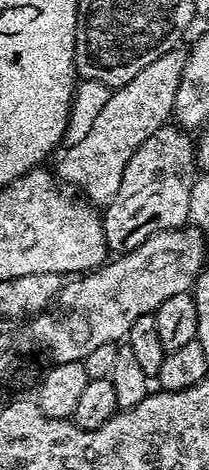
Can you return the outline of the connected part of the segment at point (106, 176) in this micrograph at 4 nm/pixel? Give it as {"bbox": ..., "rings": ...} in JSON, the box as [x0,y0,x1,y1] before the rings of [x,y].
{"bbox":[55,50,186,204],"rings":[[[186,50],[170,51],[157,57],[157,61],[153,61],[153,65],[145,65],[145,69],[141,69],[141,73],[137,73],[137,77],[133,77],[133,81],[129,81],[123,87],[114,88],[110,97],[105,101],[101,113],[97,113],[97,121],[93,121],[93,129],[89,129],[88,135],[77,145],[67,147],[63,156],[61,156],[62,154],[58,156],[58,159],[60,158],[59,165],[57,169],[55,168],[58,178],[65,183],[66,181],[72,183],[72,185],[69,184],[72,188],[80,187],[80,189],[75,189],[82,192],[92,204],[111,203],[113,197],[117,197],[117,188],[121,186],[121,177],[125,177],[125,165],[129,165],[129,157],[133,157],[133,153],[137,153],[137,149],[141,149],[141,145],[145,141],[149,141],[149,137],[153,137],[153,133],[157,133],[157,129],[164,127],[172,118],[177,101],[177,89],[181,85],[183,67],[186,63]]]}

